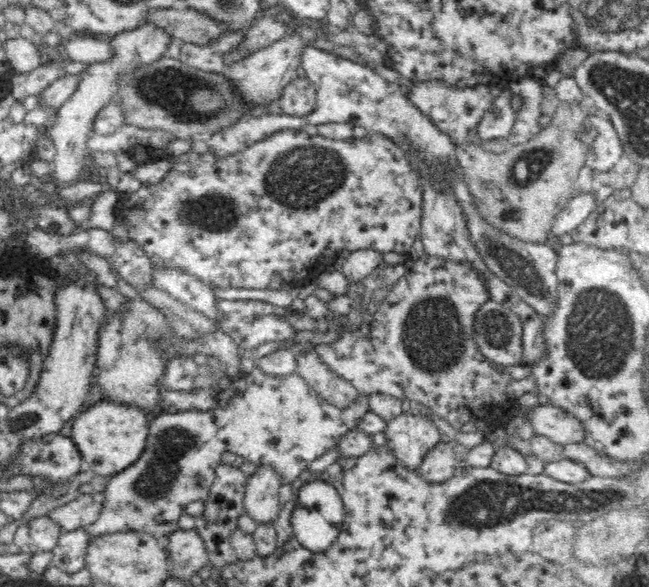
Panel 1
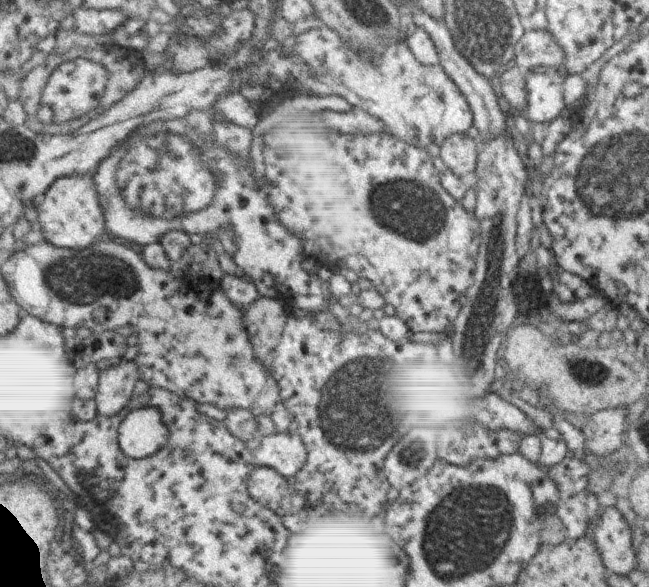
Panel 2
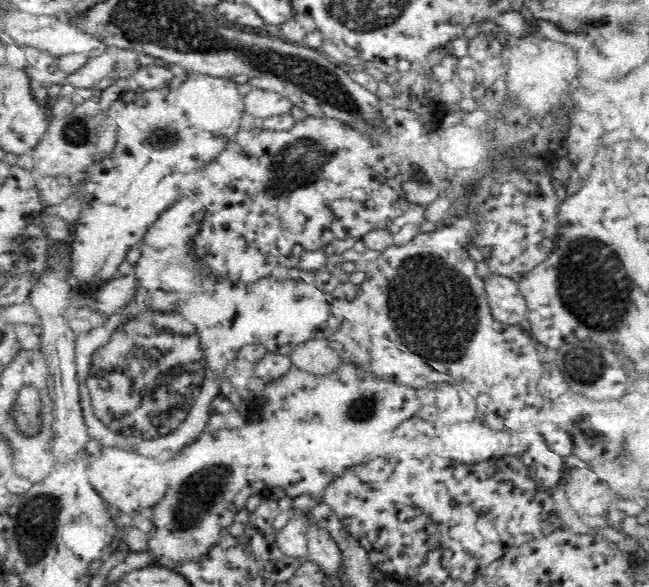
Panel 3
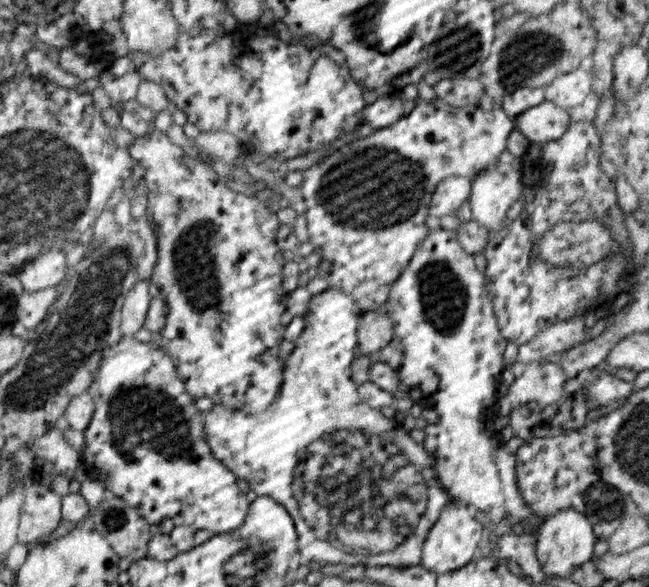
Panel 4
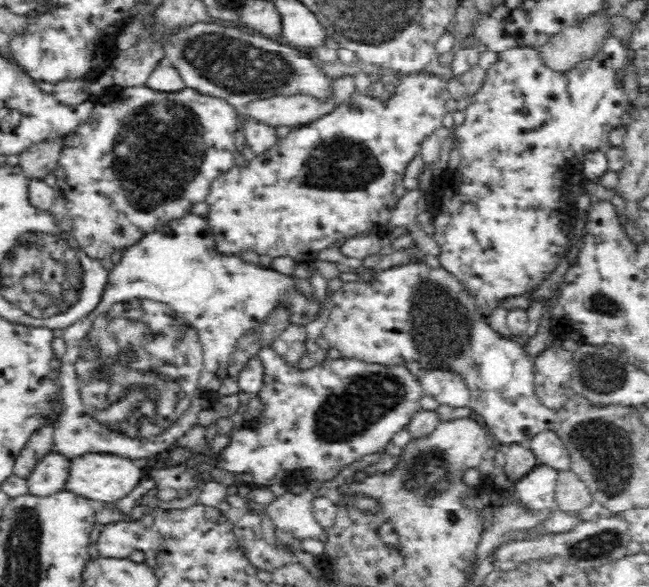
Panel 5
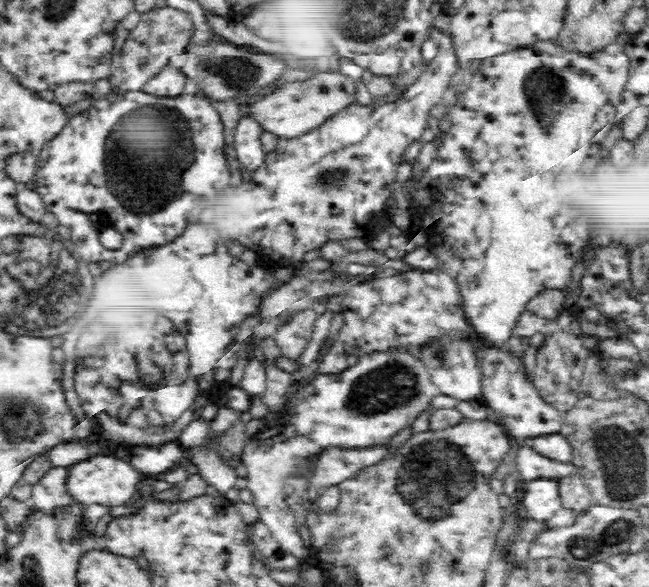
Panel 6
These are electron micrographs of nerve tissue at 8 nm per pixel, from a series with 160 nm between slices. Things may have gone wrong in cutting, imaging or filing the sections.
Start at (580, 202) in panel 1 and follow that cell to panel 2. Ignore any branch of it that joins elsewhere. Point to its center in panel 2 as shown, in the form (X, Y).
(353, 397)

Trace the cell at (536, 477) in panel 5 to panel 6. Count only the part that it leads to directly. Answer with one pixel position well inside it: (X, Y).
(542, 497)

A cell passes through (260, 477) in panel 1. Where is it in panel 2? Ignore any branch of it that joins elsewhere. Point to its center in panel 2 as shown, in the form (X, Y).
(114, 390)

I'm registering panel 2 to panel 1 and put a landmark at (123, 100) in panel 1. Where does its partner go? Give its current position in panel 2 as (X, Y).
(344, 15)

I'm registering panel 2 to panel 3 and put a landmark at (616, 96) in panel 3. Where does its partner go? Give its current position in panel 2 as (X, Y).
(640, 457)

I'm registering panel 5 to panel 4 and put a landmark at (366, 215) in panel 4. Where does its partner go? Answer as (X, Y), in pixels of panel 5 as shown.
(410, 317)

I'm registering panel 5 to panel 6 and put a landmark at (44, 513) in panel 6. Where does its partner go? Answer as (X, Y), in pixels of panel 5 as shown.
(36, 517)

